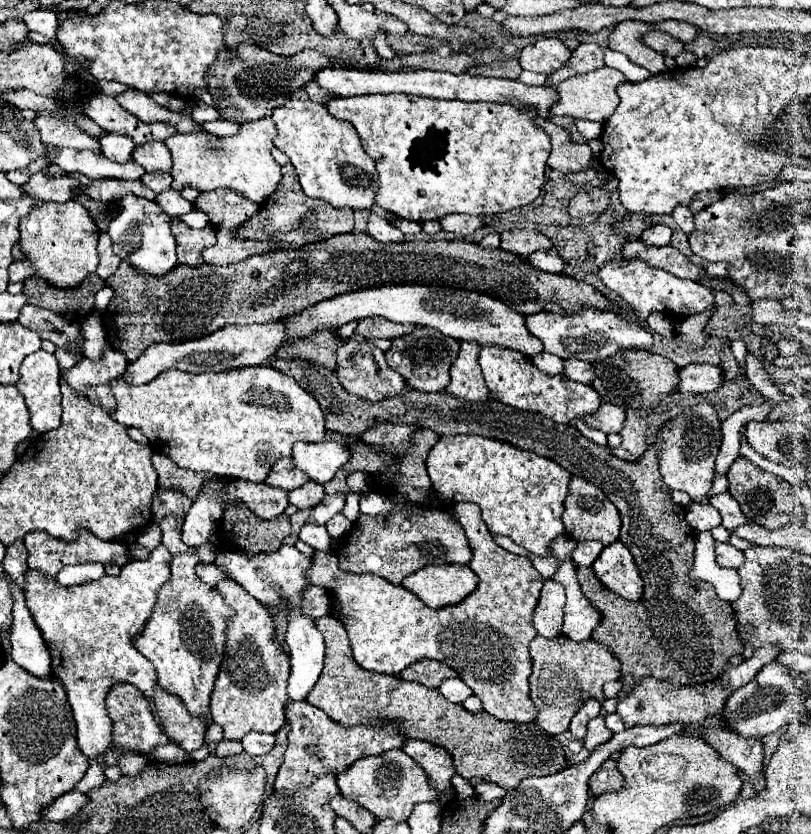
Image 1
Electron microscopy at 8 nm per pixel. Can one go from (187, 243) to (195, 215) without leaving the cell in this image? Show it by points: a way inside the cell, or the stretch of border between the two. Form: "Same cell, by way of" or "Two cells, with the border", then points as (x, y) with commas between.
Two cells, with the border (177, 218), (178, 220), (185, 222), (191, 229), (199, 230), (207, 228), (211, 225)

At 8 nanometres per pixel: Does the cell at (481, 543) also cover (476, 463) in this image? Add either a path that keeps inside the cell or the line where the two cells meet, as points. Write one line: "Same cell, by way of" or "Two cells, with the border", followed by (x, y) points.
Two cells, with the border (447, 510), (455, 503), (471, 502), (477, 504), (482, 511), (482, 520), (486, 523), (488, 530), (493, 536)

